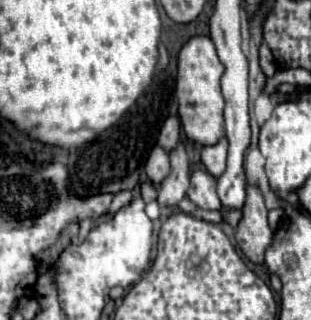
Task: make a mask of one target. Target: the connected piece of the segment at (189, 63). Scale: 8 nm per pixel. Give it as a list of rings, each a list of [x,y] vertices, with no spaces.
[[[192,36],[178,54],[178,76],[176,76],[176,98],[178,116],[188,140],[210,146],[216,144],[224,134],[224,98],[220,92],[220,76],[224,66],[220,64],[214,44],[208,36]]]

